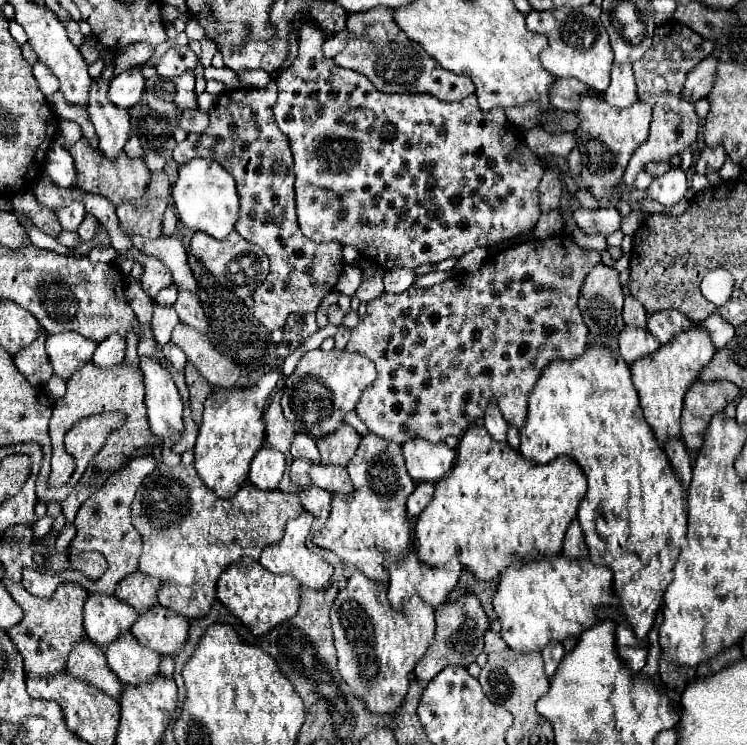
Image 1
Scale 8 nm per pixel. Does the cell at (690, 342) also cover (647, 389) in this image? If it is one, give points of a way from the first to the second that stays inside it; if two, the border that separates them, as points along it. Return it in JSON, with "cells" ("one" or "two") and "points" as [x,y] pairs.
{"cells":"one","points":[[667,363]]}

